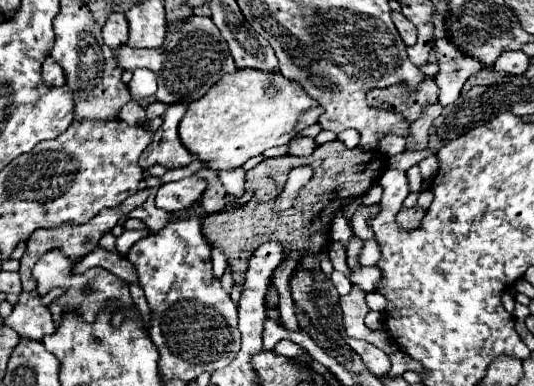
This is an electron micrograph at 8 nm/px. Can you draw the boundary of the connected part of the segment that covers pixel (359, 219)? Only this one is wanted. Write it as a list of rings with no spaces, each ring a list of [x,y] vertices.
[[[371,205],[371,207],[359,207],[353,215],[353,221],[351,221],[351,227],[353,227],[353,233],[359,237],[359,239],[373,239],[373,233],[371,233],[371,227],[367,225],[367,217],[371,217],[371,213],[377,211],[377,205]]]

